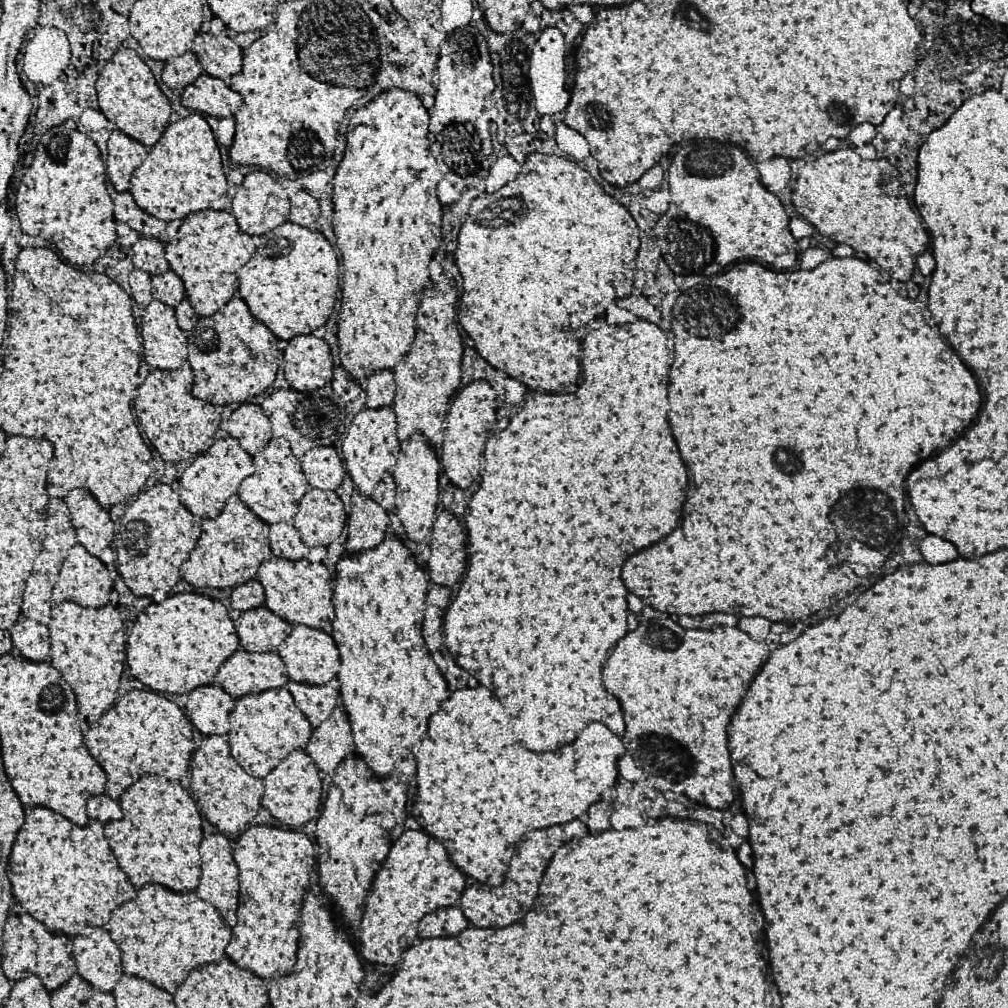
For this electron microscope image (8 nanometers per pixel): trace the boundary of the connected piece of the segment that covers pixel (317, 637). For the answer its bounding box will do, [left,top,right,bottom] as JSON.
[279,625,341,685]

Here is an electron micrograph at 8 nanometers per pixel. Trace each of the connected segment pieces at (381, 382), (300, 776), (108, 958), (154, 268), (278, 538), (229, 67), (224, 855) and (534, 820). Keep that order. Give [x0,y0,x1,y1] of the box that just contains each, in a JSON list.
[[365,371,395,409],[263,749,321,829],[71,929,121,993],[133,237,169,277],[271,523,307,561],[192,33,241,79],[195,833,239,929],[413,685,623,885]]

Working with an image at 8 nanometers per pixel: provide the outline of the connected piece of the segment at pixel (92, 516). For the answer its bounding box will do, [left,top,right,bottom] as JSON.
[65,489,115,557]

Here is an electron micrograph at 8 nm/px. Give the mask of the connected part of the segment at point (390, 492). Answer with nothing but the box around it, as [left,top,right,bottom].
[373,477,395,511]

